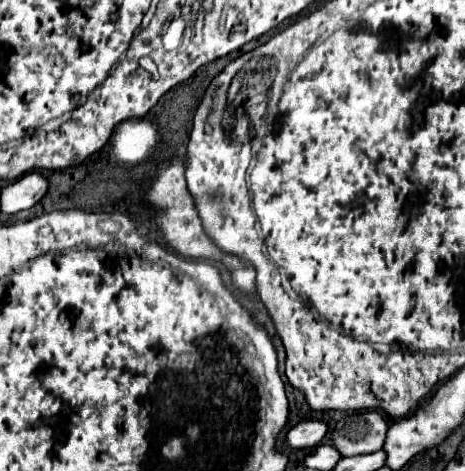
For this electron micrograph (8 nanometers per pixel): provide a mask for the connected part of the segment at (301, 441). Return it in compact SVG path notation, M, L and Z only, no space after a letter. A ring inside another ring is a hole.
M303 420L287 432L285 444L289 448L311 448L311 446L319 446L321 440L325 438L325 434L327 434L327 424L325 422Z

